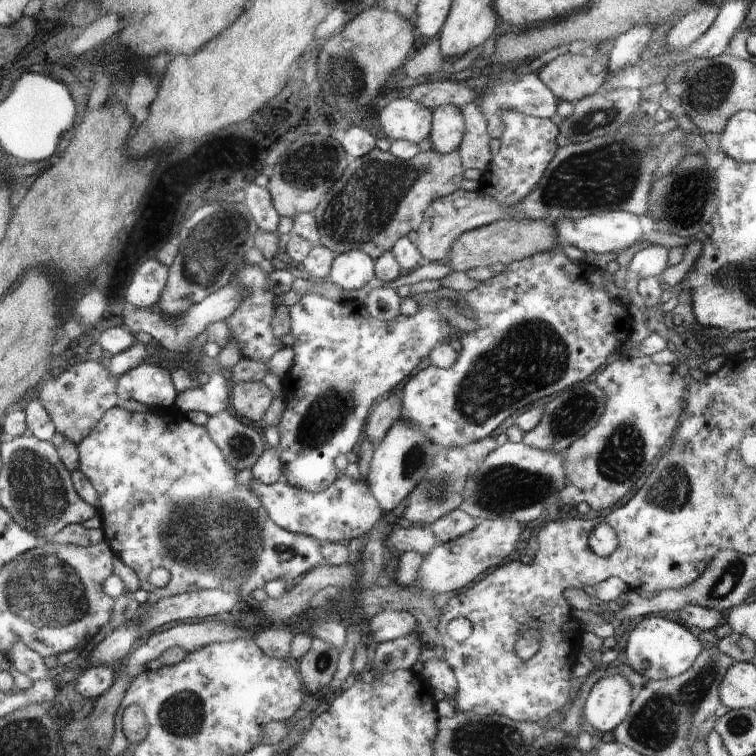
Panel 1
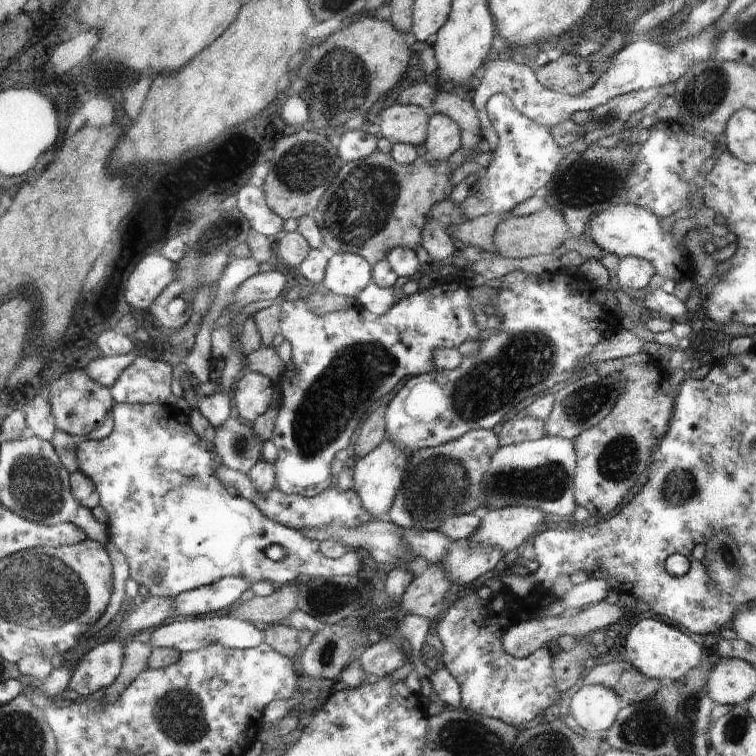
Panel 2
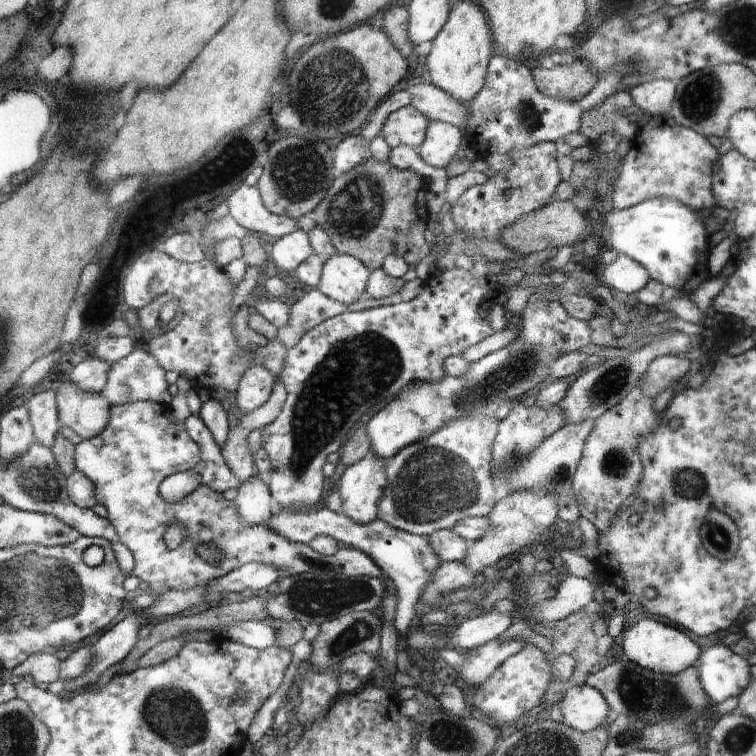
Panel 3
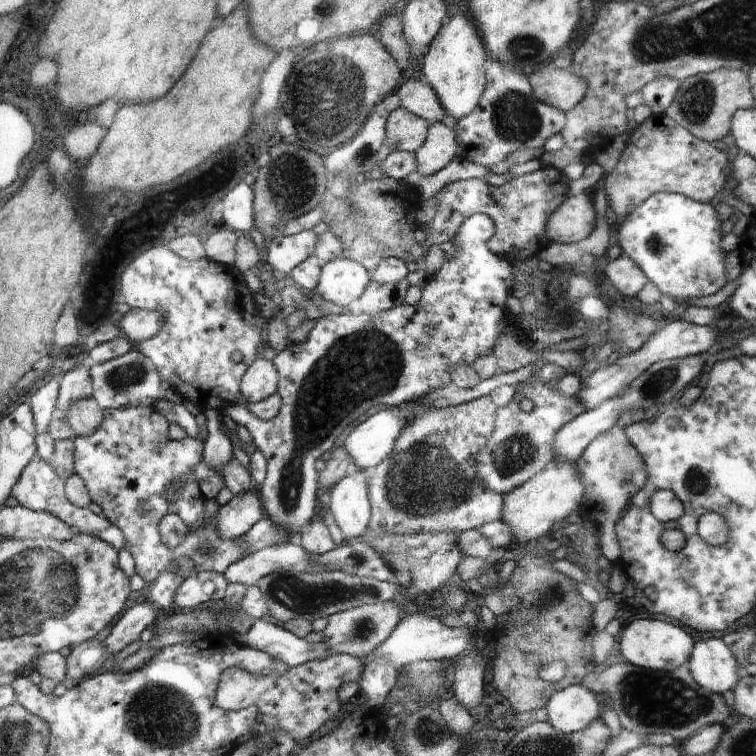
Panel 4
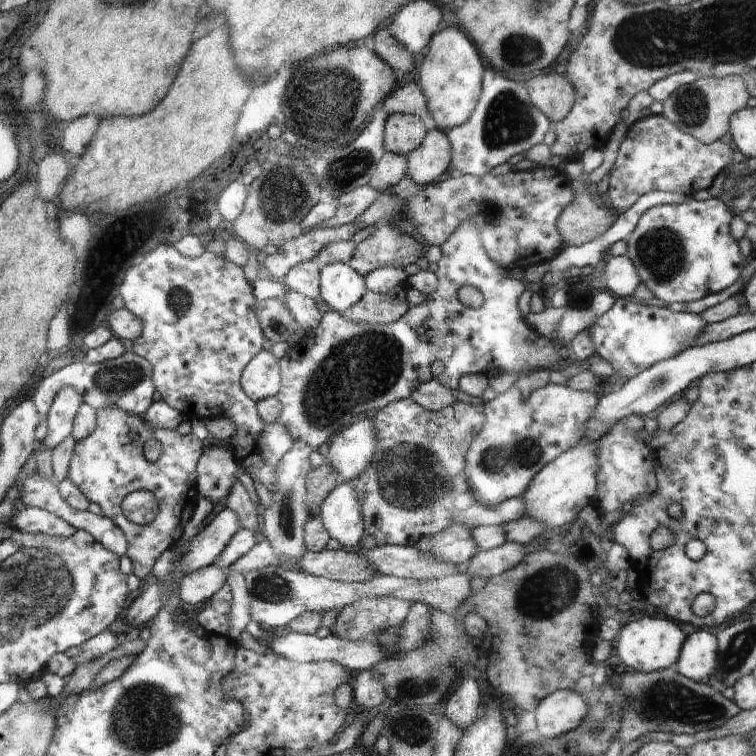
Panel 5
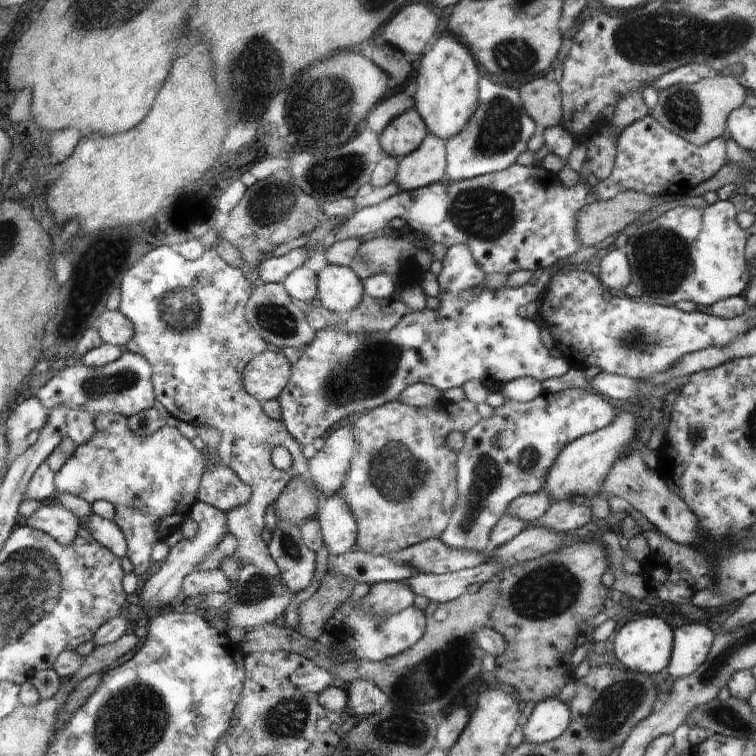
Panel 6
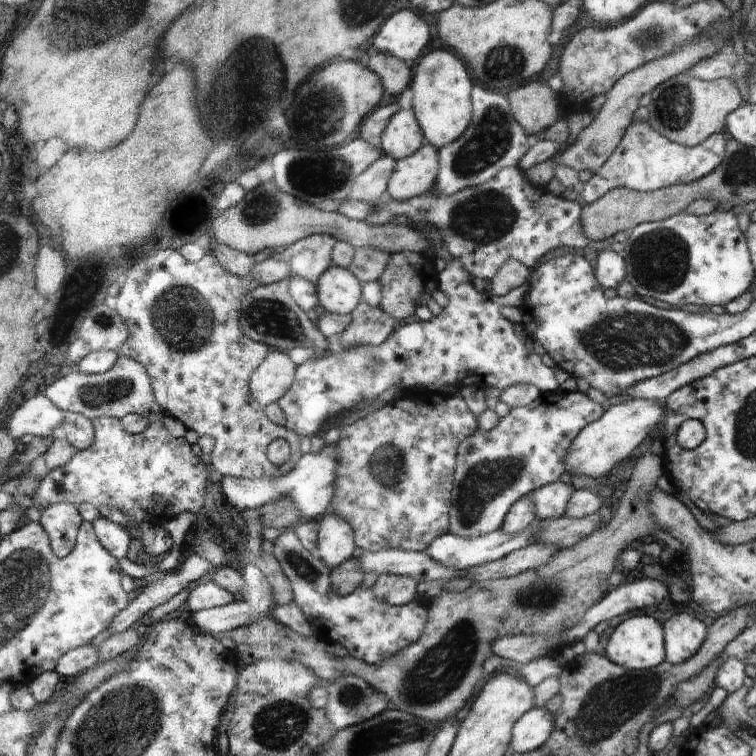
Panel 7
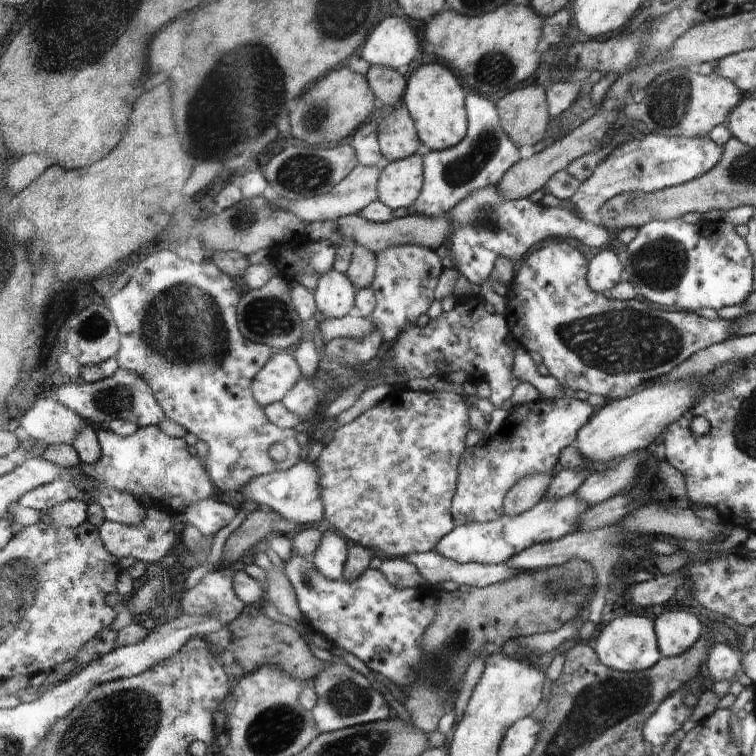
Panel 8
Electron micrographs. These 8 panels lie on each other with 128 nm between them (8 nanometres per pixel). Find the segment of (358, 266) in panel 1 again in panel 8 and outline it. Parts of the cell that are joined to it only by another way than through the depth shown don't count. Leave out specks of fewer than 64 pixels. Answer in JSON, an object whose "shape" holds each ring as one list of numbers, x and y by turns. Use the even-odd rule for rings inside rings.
{"shape":[[336,269,321,274,313,292,317,310,332,318,354,313,356,290,353,281]]}

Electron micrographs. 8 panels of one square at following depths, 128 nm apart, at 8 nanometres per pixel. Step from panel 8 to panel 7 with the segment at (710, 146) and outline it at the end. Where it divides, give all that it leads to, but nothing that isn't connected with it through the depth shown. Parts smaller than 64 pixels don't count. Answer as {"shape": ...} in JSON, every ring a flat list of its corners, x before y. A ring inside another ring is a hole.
{"shape":[[640,116,626,129,616,150,593,172,592,178,583,185,580,194,588,204,596,202,618,187,652,192,670,185,694,183,710,175,724,162,724,144,724,133,717,133,698,146,687,147,662,136,662,133]]}

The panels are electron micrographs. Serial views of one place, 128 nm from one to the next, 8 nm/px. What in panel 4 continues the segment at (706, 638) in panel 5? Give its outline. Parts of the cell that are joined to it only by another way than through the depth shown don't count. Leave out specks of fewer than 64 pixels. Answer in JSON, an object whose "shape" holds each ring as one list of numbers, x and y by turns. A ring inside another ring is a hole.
{"shape":[[714,637,697,642,691,653,689,671,702,688,719,695,733,690,744,674,734,652,726,643,722,644,722,639]]}

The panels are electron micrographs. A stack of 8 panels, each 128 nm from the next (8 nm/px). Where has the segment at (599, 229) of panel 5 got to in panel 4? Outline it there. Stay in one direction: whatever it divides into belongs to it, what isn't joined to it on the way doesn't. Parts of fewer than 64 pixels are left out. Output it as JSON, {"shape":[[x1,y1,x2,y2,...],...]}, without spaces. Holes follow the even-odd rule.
{"shape":[[586,194,569,197,545,224,545,240,572,244,588,236,595,223,592,199]]}

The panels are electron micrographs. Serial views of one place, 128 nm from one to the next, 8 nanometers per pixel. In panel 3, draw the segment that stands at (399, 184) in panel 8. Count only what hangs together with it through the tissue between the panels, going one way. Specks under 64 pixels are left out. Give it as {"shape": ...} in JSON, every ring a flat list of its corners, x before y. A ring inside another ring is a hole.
{"shape":[[430,121,425,142,420,146,420,158,434,168,446,168,461,145,464,133,457,126,442,121]]}

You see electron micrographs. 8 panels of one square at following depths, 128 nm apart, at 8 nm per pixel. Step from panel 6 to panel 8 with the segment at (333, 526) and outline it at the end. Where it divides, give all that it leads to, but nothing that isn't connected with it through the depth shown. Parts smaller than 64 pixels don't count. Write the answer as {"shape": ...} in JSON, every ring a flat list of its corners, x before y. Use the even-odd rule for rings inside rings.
{"shape":[[324,531,320,544,312,556,312,563,315,564,315,570,320,571,323,577,334,580,340,579,350,546,351,543,342,534,336,533,335,531]]}

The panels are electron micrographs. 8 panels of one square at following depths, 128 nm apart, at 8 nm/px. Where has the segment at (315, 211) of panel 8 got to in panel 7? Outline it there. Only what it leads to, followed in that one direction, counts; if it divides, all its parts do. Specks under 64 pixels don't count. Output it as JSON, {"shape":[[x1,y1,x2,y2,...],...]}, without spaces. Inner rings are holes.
{"shape":[[382,154,353,180,351,193,342,201,360,199,365,202,377,202,380,200,387,190,394,165,395,160,391,156]]}

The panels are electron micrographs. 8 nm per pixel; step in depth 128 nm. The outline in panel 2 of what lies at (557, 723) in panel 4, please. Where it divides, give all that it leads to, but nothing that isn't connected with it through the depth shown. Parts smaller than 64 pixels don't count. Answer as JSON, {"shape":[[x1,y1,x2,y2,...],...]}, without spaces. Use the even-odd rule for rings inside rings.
{"shape":[[606,685,583,686,574,693,570,712,587,733,603,736,616,722,622,708,618,692]]}

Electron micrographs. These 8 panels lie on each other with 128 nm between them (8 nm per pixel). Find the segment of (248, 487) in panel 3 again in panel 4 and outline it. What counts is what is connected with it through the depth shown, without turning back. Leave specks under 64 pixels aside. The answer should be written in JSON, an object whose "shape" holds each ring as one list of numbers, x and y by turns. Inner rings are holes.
{"shape":[[256,488,244,494,237,494,218,509,217,529,221,532,222,538,234,540,244,536,264,519,264,512]]}

